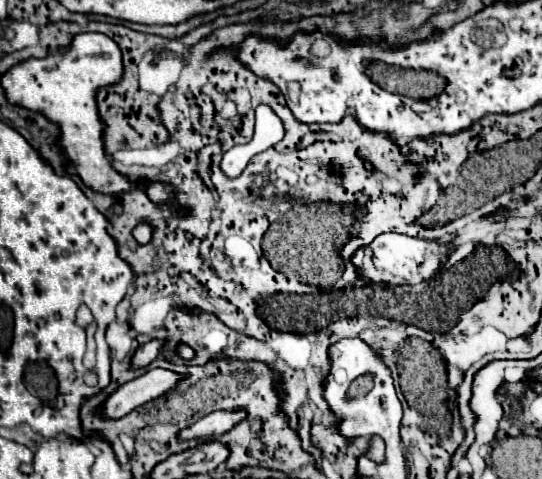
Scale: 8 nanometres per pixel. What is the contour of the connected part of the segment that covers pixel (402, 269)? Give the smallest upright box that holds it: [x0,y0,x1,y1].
[352,233,452,285]

